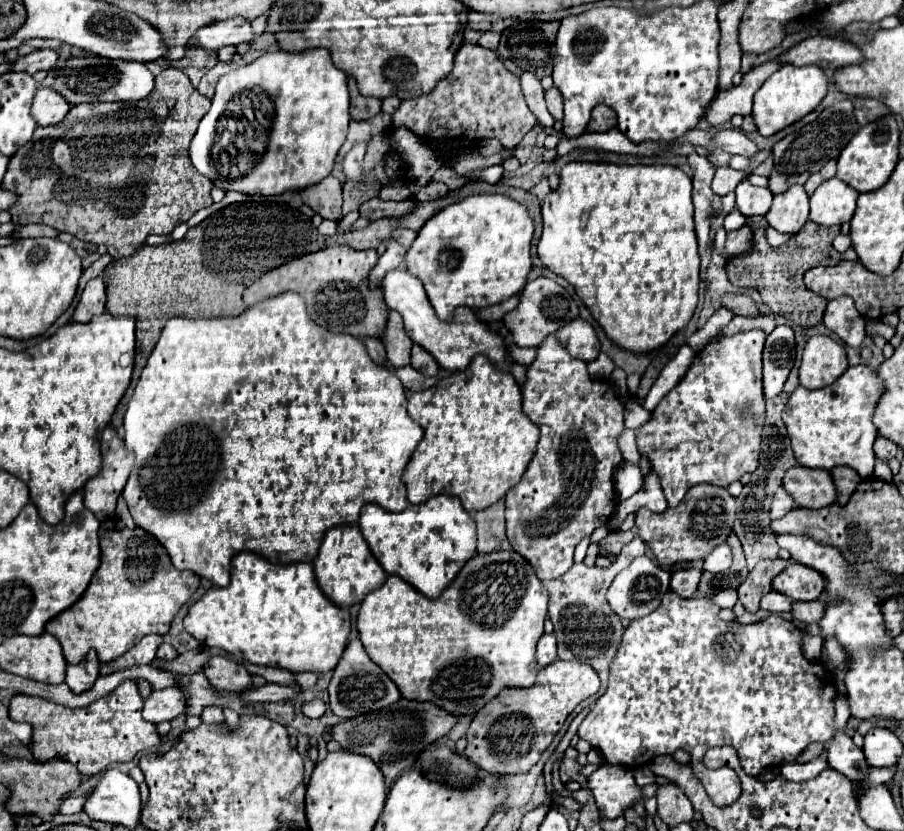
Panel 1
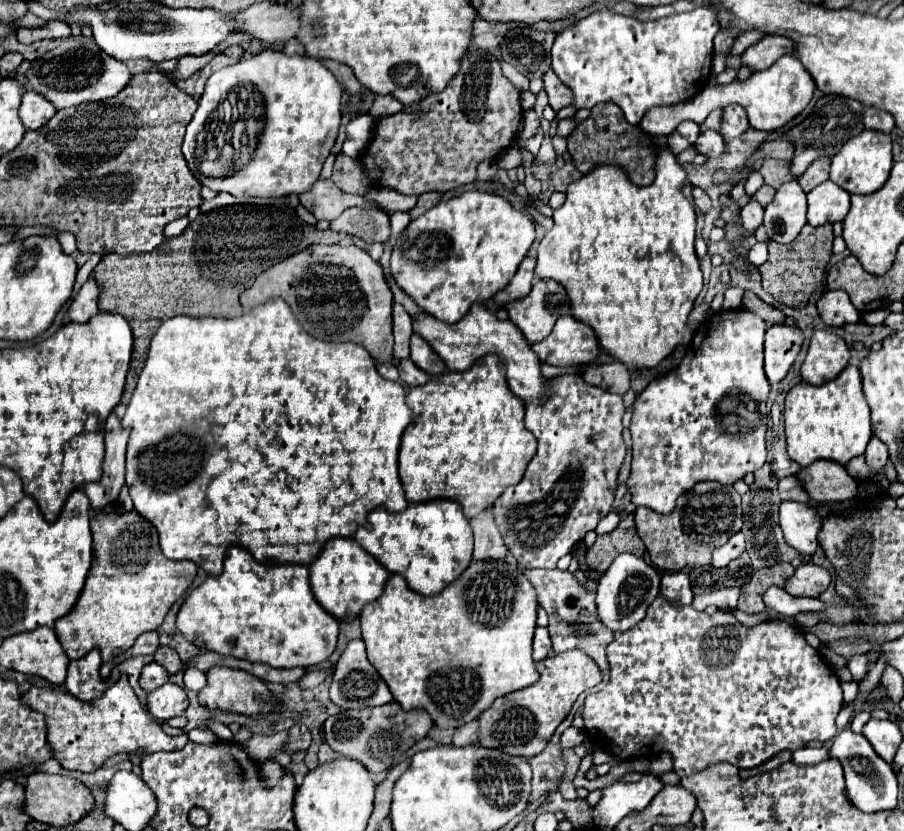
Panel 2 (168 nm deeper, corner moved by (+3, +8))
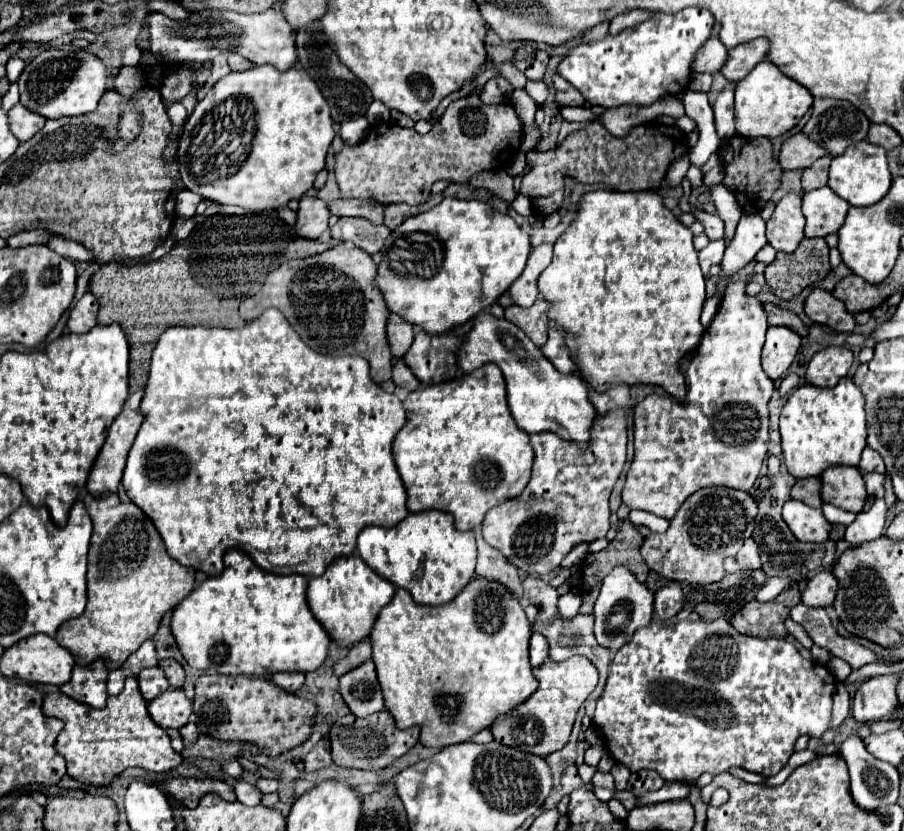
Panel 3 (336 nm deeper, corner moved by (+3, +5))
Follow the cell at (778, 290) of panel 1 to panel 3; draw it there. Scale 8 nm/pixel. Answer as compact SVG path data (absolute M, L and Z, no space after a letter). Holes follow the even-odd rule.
M805 237L795 253L777 253L765 271L765 279L779 299L789 299L789 293L797 297L805 287L827 277L829 271L829 247L825 239Z

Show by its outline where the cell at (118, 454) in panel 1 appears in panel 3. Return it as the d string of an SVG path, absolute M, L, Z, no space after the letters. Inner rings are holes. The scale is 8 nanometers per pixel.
M123 409L115 417L109 429L107 441L99 451L95 465L89 473L87 489L93 497L101 497L103 493L117 493L117 487L121 483L121 475L125 469L127 453L141 427L141 421L143 421L143 415L139 413L139 409L135 411Z

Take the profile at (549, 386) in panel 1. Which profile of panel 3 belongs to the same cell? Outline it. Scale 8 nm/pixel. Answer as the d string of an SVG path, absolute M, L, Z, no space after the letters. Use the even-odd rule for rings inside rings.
M613 409L605 415L595 415L591 425L591 439L587 445L577 445L577 441L565 441L557 433L533 433L531 445L535 451L533 475L517 499L507 499L505 503L487 511L483 521L485 541L499 549L517 569L529 575L545 575L557 567L563 557L579 543L591 543L607 535L609 523L609 495L613 485L625 465L625 411Z

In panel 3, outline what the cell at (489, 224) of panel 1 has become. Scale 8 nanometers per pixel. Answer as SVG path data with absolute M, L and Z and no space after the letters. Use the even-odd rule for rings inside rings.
M445 197L439 205L435 205L433 209L417 215L417 217L409 217L407 221L403 221L395 231L391 231L389 239L385 241L385 247L381 249L381 267L377 267L377 279L375 279L375 285L381 289L383 297L385 297L385 303L389 307L389 311L401 315L405 321L421 327L425 333L429 335L437 335L437 333L443 333L451 327L457 327L457 325L463 325L465 321L473 319L477 313L481 313L485 307L493 305L497 301L499 295L503 295L513 281L517 281L517 277L523 273L525 269L525 261L531 253L531 237L529 233L525 233L511 215L507 213L499 213L495 209L491 209L487 203L483 201L477 201L477 199L471 199L471 201L461 201L461 199L451 199L451 197Z

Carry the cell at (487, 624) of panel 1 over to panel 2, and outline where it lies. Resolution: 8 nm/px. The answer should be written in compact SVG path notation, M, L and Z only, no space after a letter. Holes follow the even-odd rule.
M471 562L471 566L437 596L421 596L409 590L405 578L393 574L381 598L367 604L359 616L367 656L405 712L421 708L429 712L437 728L459 728L477 720L497 698L527 688L539 680L531 658L531 640L537 620L537 596L531 582L515 564Z

